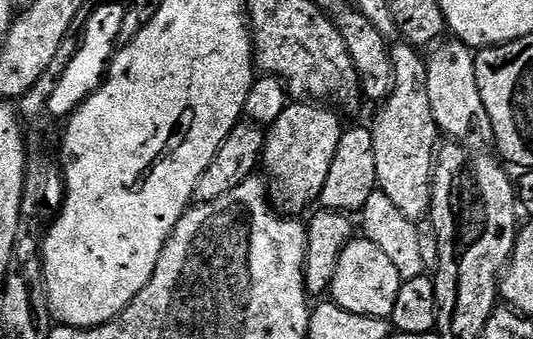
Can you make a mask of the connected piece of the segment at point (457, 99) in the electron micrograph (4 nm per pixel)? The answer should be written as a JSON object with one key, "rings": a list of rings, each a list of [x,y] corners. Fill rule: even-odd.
{"rings":[[[444,40],[435,47],[434,53],[427,57],[428,71],[426,72],[426,92],[430,92],[430,112],[434,112],[436,129],[441,135],[449,134],[449,139],[464,144],[475,134],[491,135],[492,125],[488,119],[486,108],[482,104],[482,92],[478,92],[478,76],[476,75],[476,54],[473,47],[459,40]]]}

